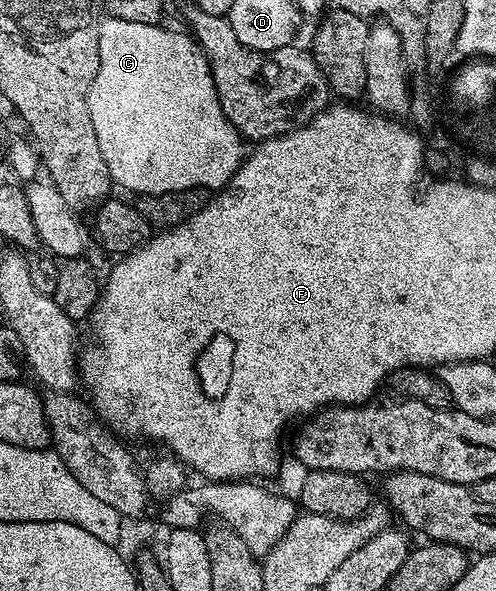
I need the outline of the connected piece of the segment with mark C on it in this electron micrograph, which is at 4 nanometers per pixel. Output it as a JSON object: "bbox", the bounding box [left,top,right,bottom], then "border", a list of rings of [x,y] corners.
{"bbox":[88,17,244,196],"border":[[[111,17],[103,18],[98,24],[100,69],[96,69],[96,77],[88,93],[88,113],[92,117],[92,129],[96,129],[96,141],[100,141],[100,153],[104,153],[104,161],[110,170],[111,180],[117,186],[119,183],[126,191],[134,191],[135,196],[168,193],[193,187],[221,189],[238,172],[238,166],[244,158],[244,150],[242,151],[244,140],[222,111],[206,54],[185,30],[182,31],[169,31],[166,25],[140,25],[136,21],[122,21]]]}

